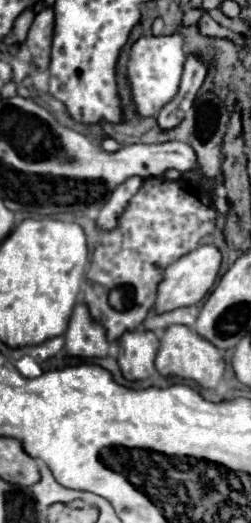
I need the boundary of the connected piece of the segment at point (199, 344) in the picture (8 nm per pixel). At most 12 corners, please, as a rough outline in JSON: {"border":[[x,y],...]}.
{"border":[[181,324],[165,330],[155,366],[163,378],[215,390],[221,350]]}

